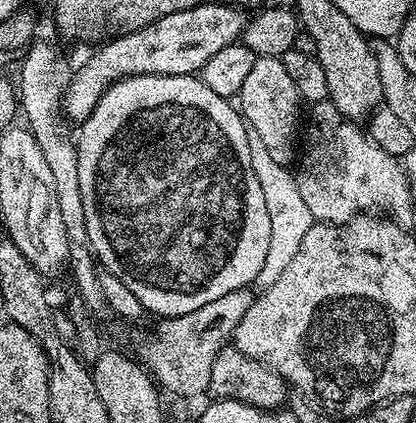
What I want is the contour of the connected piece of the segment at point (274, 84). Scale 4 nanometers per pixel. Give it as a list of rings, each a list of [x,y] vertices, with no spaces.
[[[259,56],[242,84],[238,101],[240,101],[238,111],[243,122],[248,123],[247,126],[251,131],[258,133],[262,145],[266,145],[266,153],[270,153],[274,161],[285,165],[291,164],[298,147],[298,128],[302,123],[302,100],[298,89],[294,89],[294,81],[290,81],[290,76],[286,73],[283,58]]]

